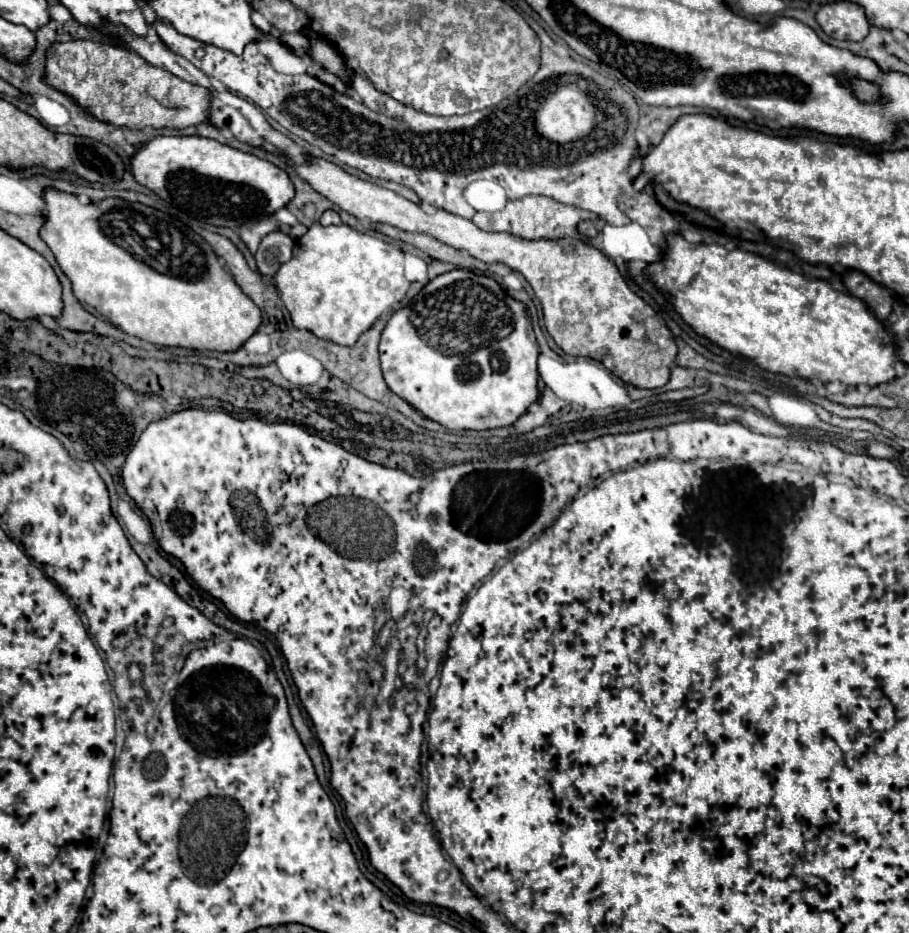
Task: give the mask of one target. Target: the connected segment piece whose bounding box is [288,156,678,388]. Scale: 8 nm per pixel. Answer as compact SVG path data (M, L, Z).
M306 156L302 164L294 164L290 160L288 164L318 194L360 220L370 218L372 222L390 224L406 232L428 234L482 262L502 262L520 272L530 282L542 304L548 334L566 354L598 360L624 384L636 388L660 388L670 380L670 368L678 356L678 346L670 328L650 304L630 290L616 264L592 244L574 238L524 240L510 232L484 232L470 220L442 208L428 214L420 204L410 202L392 190L360 180L324 158Z

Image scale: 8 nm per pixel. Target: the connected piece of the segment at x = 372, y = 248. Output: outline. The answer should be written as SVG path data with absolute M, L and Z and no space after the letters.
M314 222L308 232L296 240L292 258L278 268L274 280L294 326L310 330L318 338L332 340L340 346L354 346L358 336L366 332L382 312L398 304L410 286L404 276L404 252L400 248L370 234L362 234L346 224L322 226L320 222Z

